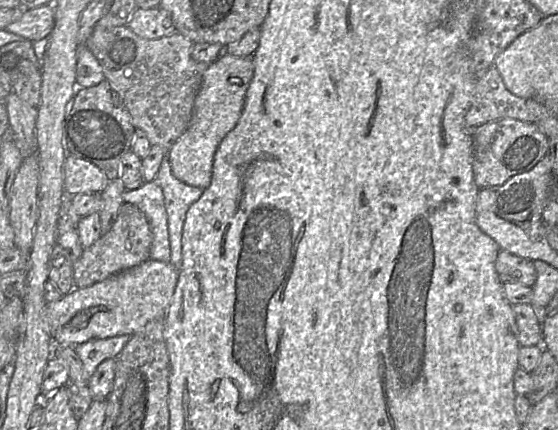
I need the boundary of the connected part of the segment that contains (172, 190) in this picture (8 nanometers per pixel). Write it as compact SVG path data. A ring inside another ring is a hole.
M166 156L154 180L162 189L168 219L170 262L180 270L182 253L182 232L186 213L203 193L203 189L187 185L172 173L169 158Z

